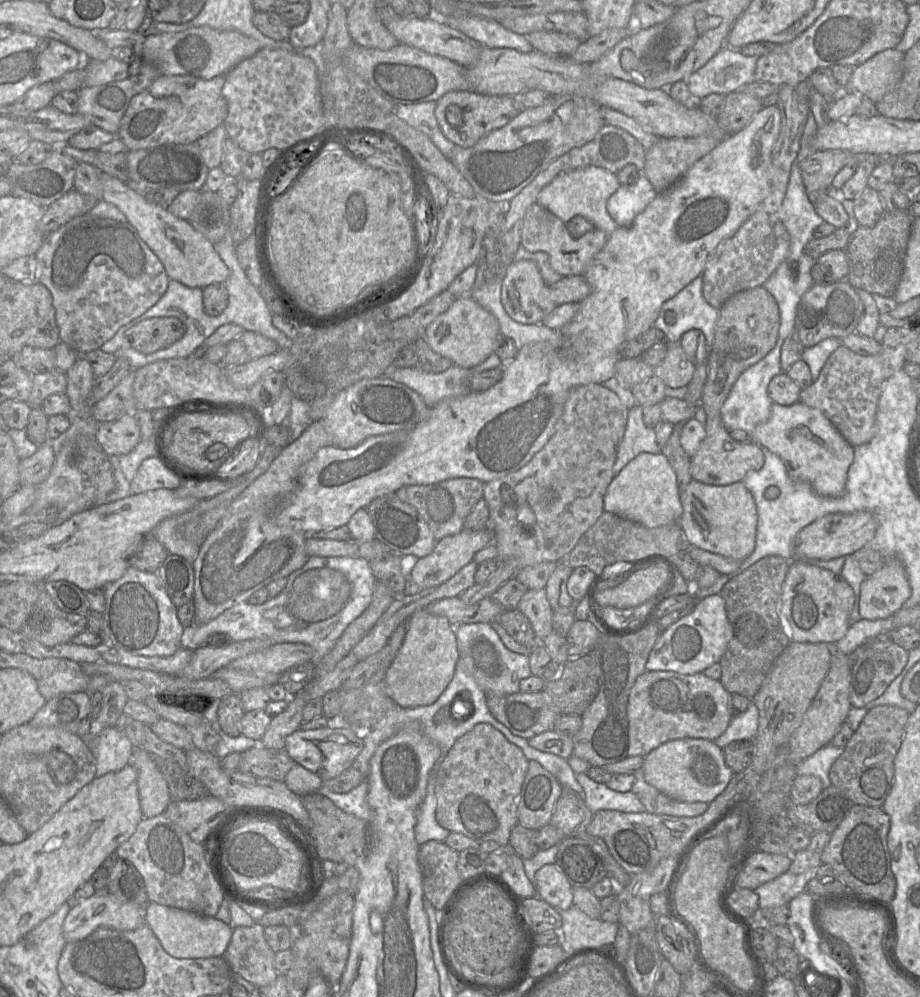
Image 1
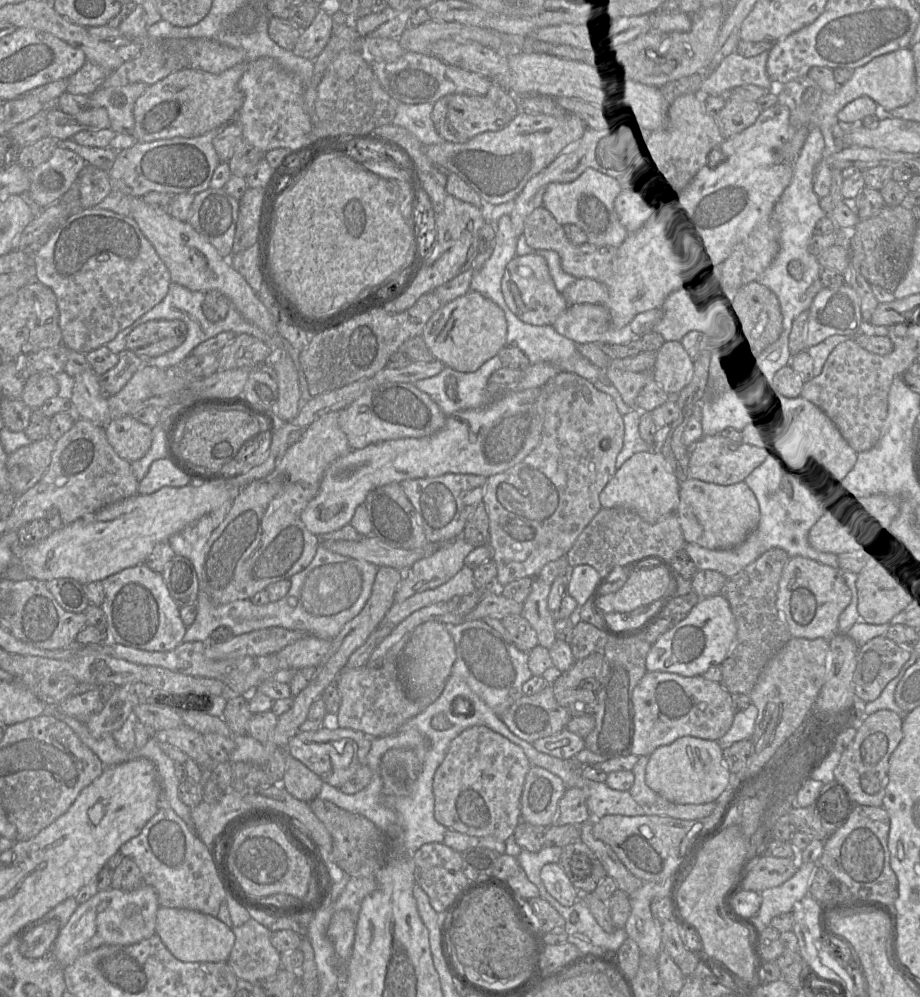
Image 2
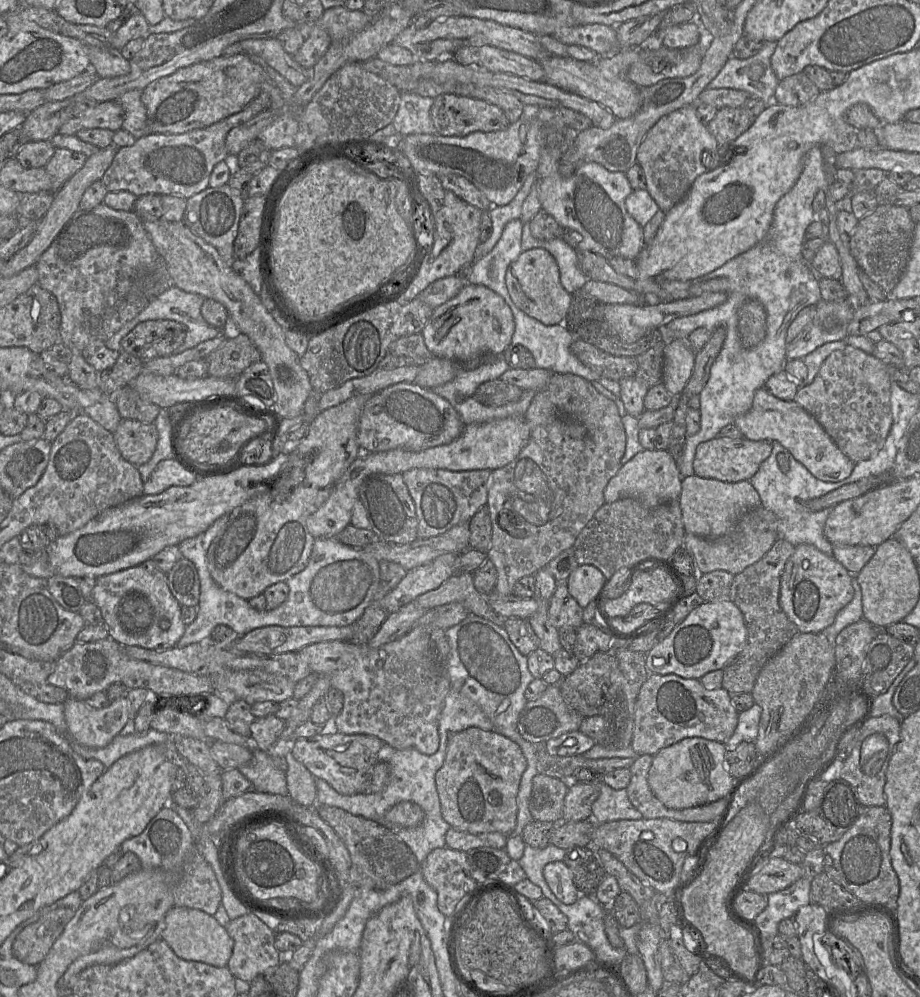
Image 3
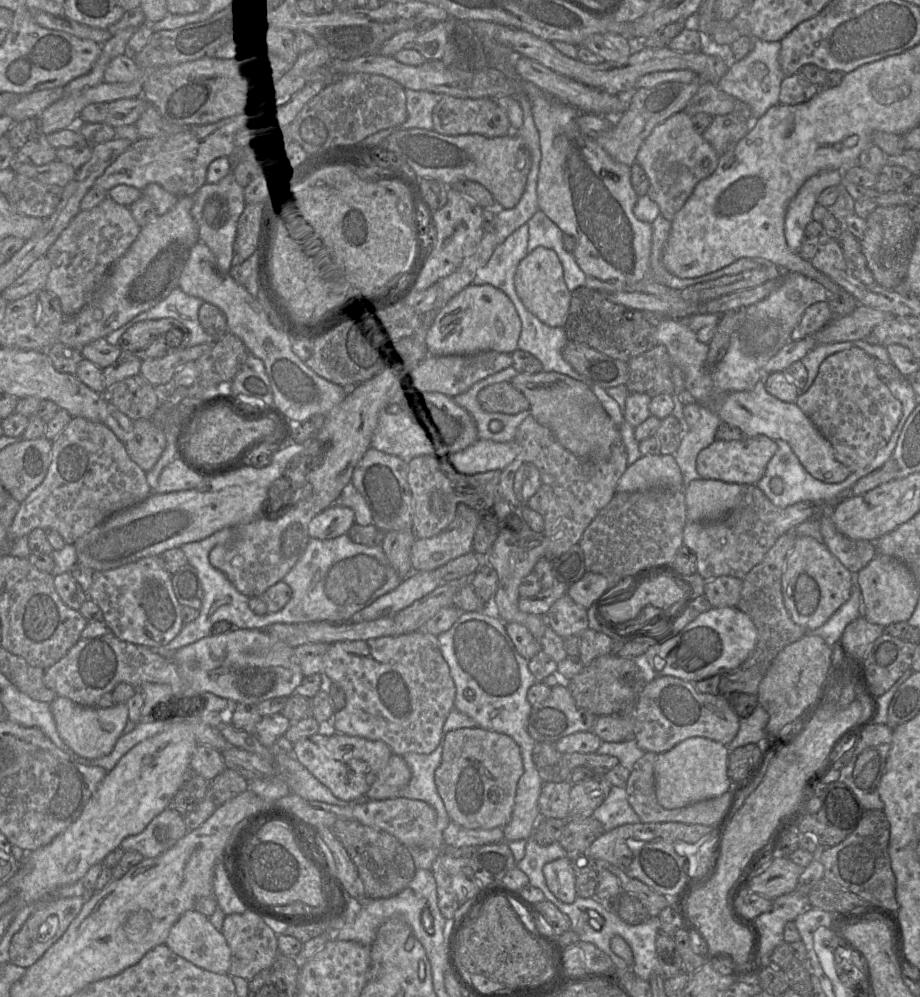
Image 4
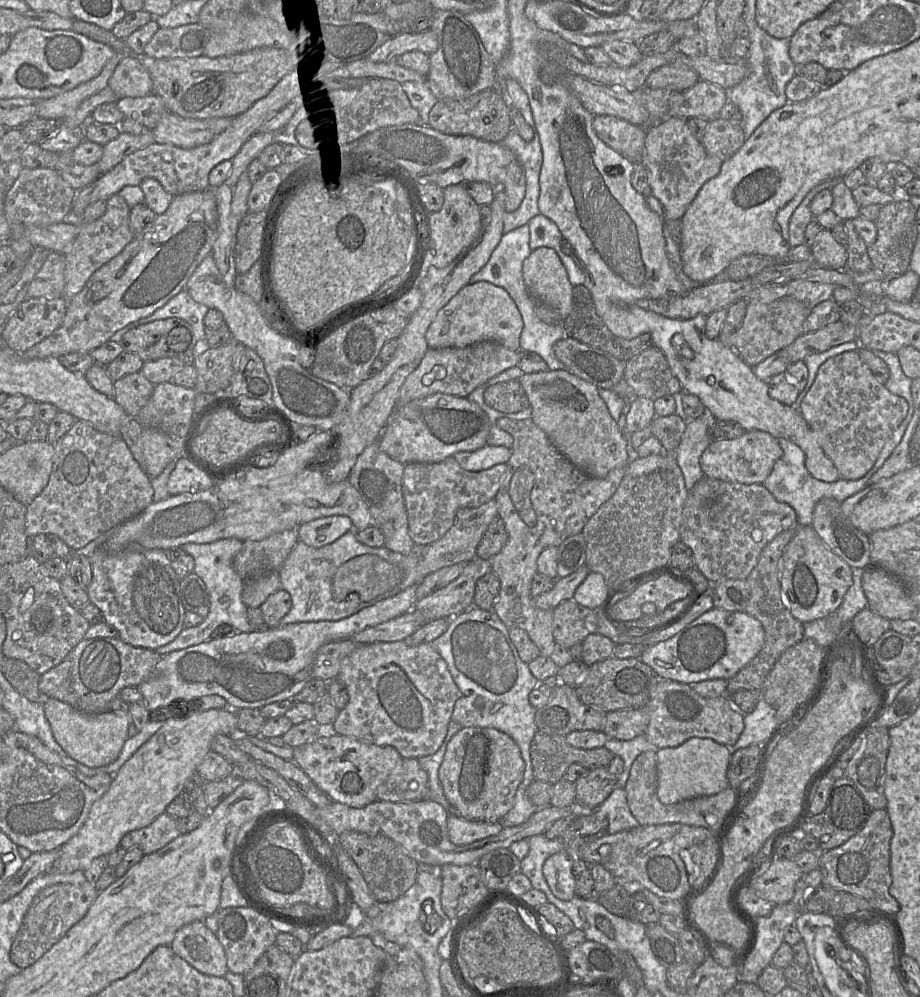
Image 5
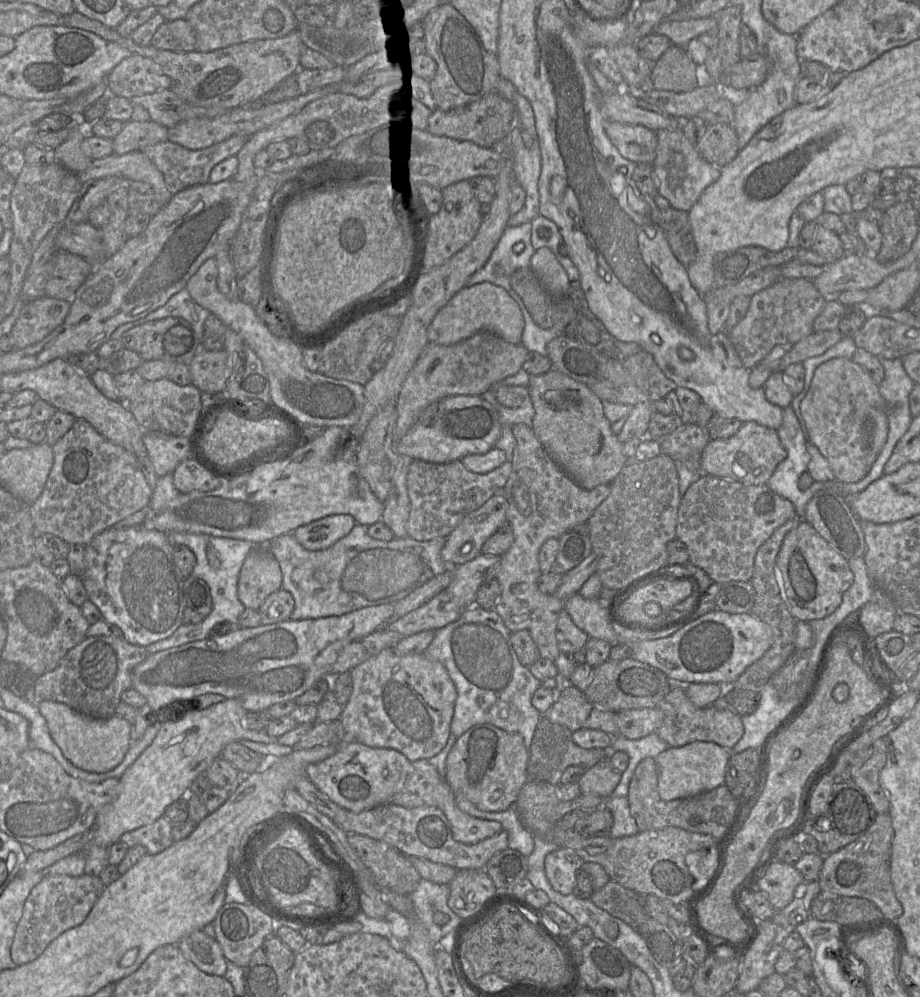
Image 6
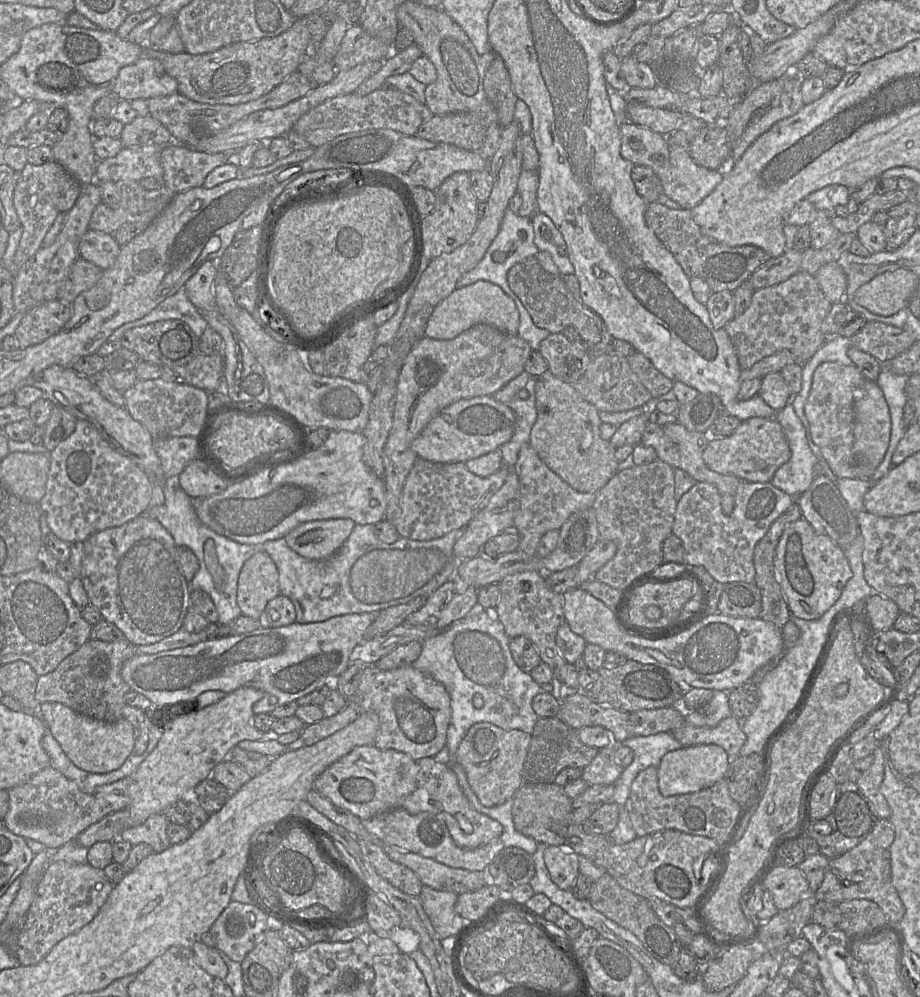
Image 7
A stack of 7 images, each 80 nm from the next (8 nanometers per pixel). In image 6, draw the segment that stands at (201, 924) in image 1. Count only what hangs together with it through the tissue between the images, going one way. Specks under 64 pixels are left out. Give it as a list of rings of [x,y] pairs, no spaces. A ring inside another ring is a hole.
[[[203,930],[183,937],[177,945],[183,955],[201,972],[220,977],[226,974],[227,960],[220,944]]]

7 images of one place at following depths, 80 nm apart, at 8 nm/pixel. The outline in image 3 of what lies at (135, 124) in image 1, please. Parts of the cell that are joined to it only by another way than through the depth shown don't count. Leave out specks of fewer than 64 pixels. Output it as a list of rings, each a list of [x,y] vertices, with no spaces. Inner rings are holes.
[[[244,54],[219,56],[180,68],[169,76],[153,81],[142,90],[140,99],[146,108],[148,129],[151,133],[182,134],[208,127],[244,109],[261,93],[265,80],[267,73],[264,68]]]

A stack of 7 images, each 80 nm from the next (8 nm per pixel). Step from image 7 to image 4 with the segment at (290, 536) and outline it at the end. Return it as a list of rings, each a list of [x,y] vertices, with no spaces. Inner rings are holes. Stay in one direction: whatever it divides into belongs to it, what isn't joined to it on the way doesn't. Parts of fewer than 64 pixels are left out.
[[[333,504],[311,519],[308,535],[310,538],[329,540],[347,533],[353,525],[353,510]]]

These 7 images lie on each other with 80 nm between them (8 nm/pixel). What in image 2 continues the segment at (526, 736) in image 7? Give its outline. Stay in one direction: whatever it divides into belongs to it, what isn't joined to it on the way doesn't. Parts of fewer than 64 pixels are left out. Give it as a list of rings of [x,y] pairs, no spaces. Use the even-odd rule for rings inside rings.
[[[472,726],[450,743],[450,748],[433,779],[435,819],[447,829],[471,836],[490,836],[505,842],[521,821],[520,799],[531,764],[522,748],[487,726]]]

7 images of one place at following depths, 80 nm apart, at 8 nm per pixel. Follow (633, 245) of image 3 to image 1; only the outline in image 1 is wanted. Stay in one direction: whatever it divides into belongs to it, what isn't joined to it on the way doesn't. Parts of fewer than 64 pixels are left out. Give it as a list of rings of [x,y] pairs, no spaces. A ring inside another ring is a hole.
[[[587,166],[559,174],[542,188],[536,203],[546,208],[565,224],[575,216],[583,216],[594,225],[594,228],[610,234],[619,226],[608,213],[606,203],[620,186],[616,173],[598,166]]]

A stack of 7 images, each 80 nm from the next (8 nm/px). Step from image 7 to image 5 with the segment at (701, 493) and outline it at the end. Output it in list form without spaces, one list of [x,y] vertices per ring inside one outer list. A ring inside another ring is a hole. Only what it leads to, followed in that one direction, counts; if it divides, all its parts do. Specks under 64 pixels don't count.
[[[702,477],[688,491],[680,526],[680,541],[691,548],[695,566],[711,582],[745,580],[761,551],[780,532],[798,525],[795,510],[779,502],[763,484],[742,484]]]

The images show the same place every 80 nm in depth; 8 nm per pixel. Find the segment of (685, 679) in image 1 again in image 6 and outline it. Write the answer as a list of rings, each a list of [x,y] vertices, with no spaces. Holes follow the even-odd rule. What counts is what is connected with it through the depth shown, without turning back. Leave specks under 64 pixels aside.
[[[675,684],[659,706],[656,706],[664,713],[664,719],[656,734],[670,747],[684,746],[694,741],[707,741],[732,750],[744,734],[742,716],[732,708],[718,709],[713,705],[699,708],[689,700],[684,687]]]

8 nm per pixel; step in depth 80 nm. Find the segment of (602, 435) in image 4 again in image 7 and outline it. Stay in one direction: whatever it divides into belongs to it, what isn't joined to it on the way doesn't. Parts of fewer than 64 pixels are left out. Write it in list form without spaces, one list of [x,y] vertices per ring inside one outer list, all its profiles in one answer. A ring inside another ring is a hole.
[[[550,372],[535,381],[537,419],[529,433],[529,445],[559,477],[579,492],[596,493],[618,472],[615,449],[600,437],[599,410],[587,402],[572,384]]]

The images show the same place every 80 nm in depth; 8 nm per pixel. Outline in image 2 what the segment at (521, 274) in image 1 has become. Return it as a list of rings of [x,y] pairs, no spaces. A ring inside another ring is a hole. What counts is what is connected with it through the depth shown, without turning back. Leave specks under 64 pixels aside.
[[[538,254],[516,255],[510,260],[502,278],[501,290],[512,313],[528,324],[553,325],[569,306],[563,293],[557,290],[546,260]]]

